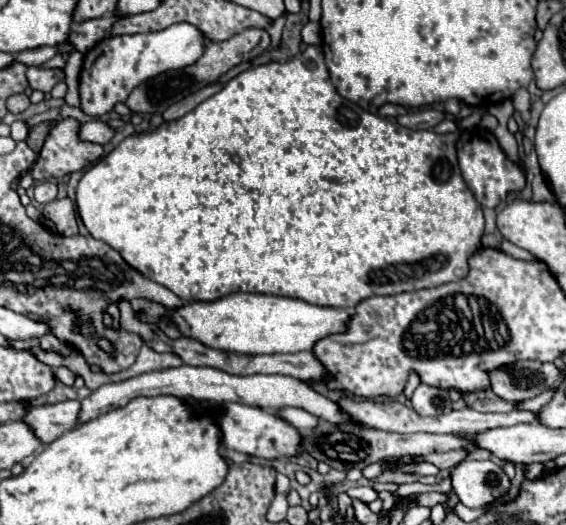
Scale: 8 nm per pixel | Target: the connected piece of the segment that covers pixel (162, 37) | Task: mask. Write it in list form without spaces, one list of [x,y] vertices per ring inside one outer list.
[[[186,21],[174,23],[162,31],[136,33],[136,35],[112,35],[100,41],[84,55],[84,65],[80,71],[80,101],[82,111],[94,117],[102,117],[112,111],[112,107],[130,95],[134,87],[142,81],[156,77],[170,69],[180,69],[196,63],[206,47],[206,37],[202,31]]]

